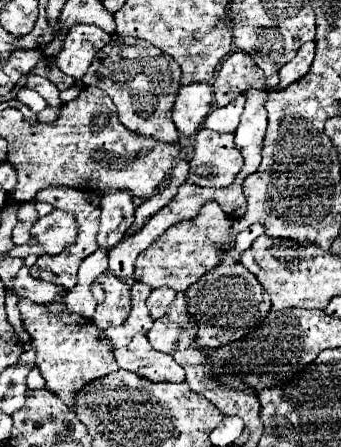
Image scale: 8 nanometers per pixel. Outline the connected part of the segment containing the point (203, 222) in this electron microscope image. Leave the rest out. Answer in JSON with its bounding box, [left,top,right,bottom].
[133,200,233,292]

